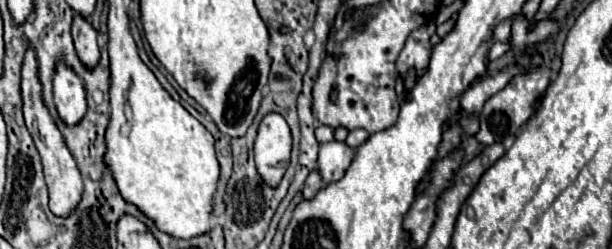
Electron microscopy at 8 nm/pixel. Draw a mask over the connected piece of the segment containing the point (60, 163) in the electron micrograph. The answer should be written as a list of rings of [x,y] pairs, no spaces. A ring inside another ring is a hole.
[[[26,48],[26,56],[24,56],[24,64],[22,64],[22,112],[24,112],[24,120],[28,126],[28,132],[42,156],[42,164],[44,164],[44,176],[46,176],[46,184],[50,190],[50,210],[56,216],[66,216],[74,210],[74,206],[78,204],[80,196],[82,196],[82,178],[80,178],[80,170],[76,168],[76,160],[72,156],[72,152],[68,150],[62,132],[58,130],[54,118],[50,116],[48,106],[42,100],[42,84],[38,78],[38,58],[34,48]]]

